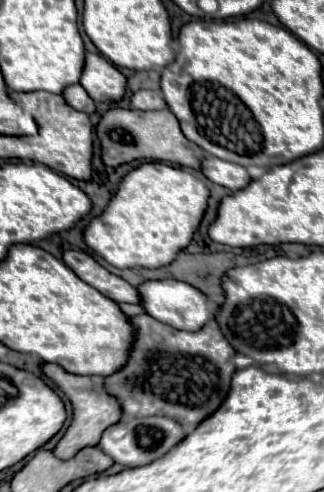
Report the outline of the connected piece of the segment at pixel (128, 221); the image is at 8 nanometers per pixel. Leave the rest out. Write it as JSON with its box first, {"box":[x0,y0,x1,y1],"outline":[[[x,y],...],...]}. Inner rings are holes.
{"box":[84,162,210,268],"outline":[[[148,162],[138,166],[136,170],[128,172],[118,186],[116,196],[110,200],[108,208],[90,222],[84,230],[86,244],[98,252],[108,264],[116,268],[162,268],[176,260],[178,252],[184,250],[198,230],[204,212],[208,208],[210,188],[196,178],[190,170],[168,166],[164,162]]]}

